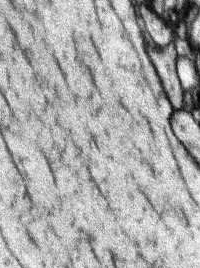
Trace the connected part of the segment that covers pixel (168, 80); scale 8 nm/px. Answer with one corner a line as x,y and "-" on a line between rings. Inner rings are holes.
147,35
143,39
145,39
145,51
147,51
151,63
155,65
155,71
161,79
163,91
165,91
173,111
181,111
181,107
183,107
183,89
181,89
181,83
179,83
177,73
175,73
177,55
173,51
173,45
157,49
157,45
151,39
147,39

